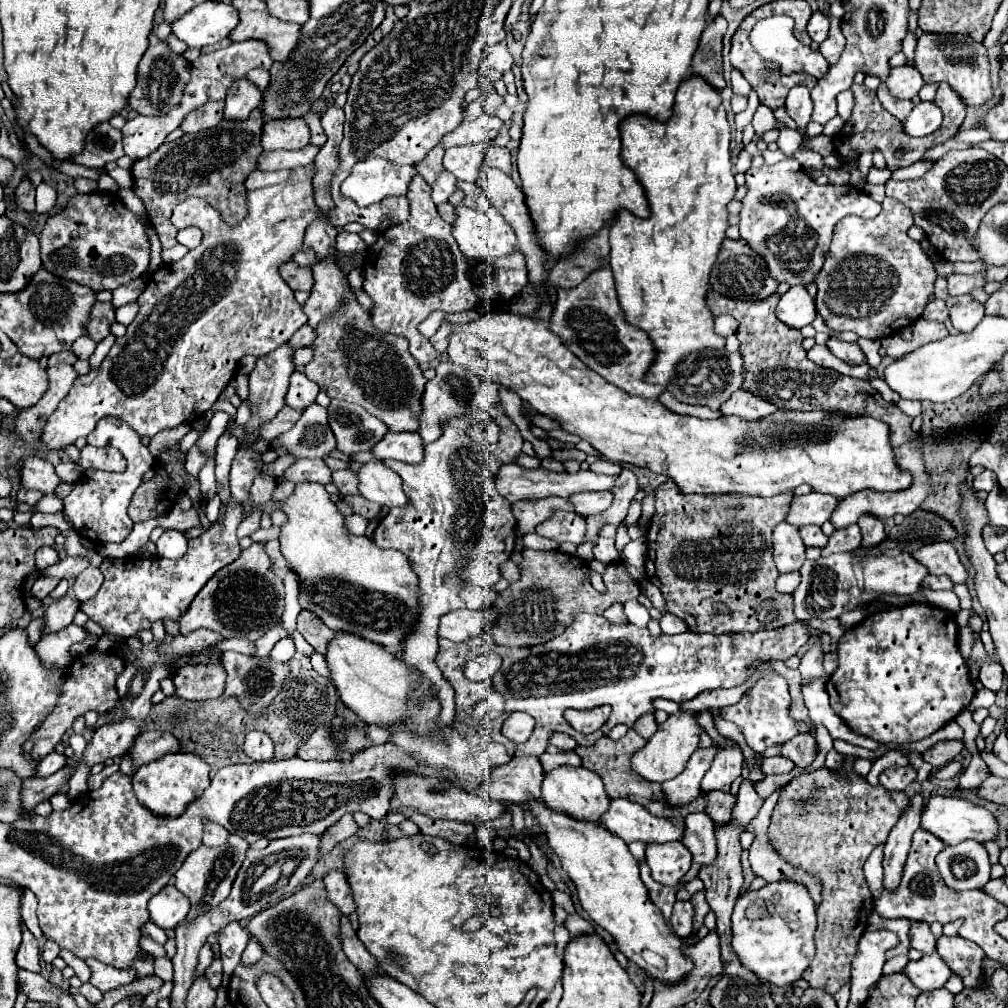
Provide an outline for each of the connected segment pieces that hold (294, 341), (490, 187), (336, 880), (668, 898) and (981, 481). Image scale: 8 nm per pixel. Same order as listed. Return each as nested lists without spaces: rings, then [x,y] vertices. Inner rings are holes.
[[[304,325],[304,327],[300,327],[300,329],[292,335],[292,339],[288,341],[288,345],[294,347],[294,349],[298,349],[298,347],[310,347],[314,339],[316,339],[316,331],[314,331],[310,325]]]
[[[482,163],[480,165],[480,171],[478,171],[478,181],[476,185],[490,197],[490,201],[494,203],[494,207],[504,215],[504,219],[512,225],[512,229],[516,231],[516,237],[518,237],[518,249],[524,253],[526,257],[526,265],[528,265],[528,279],[534,283],[534,285],[540,285],[542,279],[546,277],[546,269],[544,269],[544,251],[540,251],[540,245],[536,241],[536,235],[534,235],[534,225],[532,225],[532,219],[528,215],[528,207],[524,203],[524,193],[520,191],[520,187],[514,185],[514,181],[510,179],[510,175],[502,173],[500,169],[494,169],[490,167],[488,163]]]
[[[332,871],[324,877],[324,887],[326,887],[326,893],[328,893],[328,901],[332,901],[332,905],[338,907],[340,915],[348,917],[352,915],[356,909],[354,901],[352,901],[352,893],[350,893],[350,887],[348,887],[348,881],[344,877],[344,871]]]
[[[640,861],[640,879],[644,881],[646,889],[648,889],[648,895],[652,899],[652,903],[664,913],[664,919],[670,923],[670,915],[672,915],[672,905],[676,901],[676,889],[672,887],[664,887],[660,883],[656,883],[652,877],[650,877],[650,867],[646,861]]]
[[[984,471],[982,475],[974,477],[974,481],[972,481],[972,485],[974,485],[976,489],[984,489],[984,491],[990,491],[990,487],[992,487],[994,483],[996,483],[996,477],[992,477],[990,471]]]

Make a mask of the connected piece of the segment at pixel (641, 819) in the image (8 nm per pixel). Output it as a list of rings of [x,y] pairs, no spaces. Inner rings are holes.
[[[612,799],[608,813],[604,815],[604,827],[622,837],[626,843],[644,841],[644,843],[664,843],[664,841],[682,841],[684,823],[674,823],[664,817],[656,817],[644,807],[628,799]]]

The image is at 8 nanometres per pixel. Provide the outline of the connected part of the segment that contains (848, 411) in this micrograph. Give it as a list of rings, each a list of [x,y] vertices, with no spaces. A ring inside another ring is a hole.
[[[714,291],[708,295],[708,307],[712,315],[728,313],[732,315],[740,327],[736,337],[740,341],[740,353],[744,357],[746,377],[742,389],[774,403],[778,409],[796,409],[796,411],[834,411],[842,415],[872,415],[874,419],[886,421],[892,431],[892,445],[900,447],[902,443],[920,443],[922,435],[912,431],[912,417],[904,415],[896,405],[886,403],[876,389],[870,387],[868,381],[856,377],[844,377],[832,369],[818,367],[806,357],[802,347],[802,335],[798,329],[784,325],[776,317],[776,303],[778,293],[770,295],[768,299],[758,301],[736,301],[724,295],[716,295]]]

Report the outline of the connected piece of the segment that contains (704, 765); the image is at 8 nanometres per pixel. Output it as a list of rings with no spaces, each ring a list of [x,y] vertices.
[[[714,747],[698,749],[690,757],[684,773],[680,773],[678,777],[674,777],[672,781],[662,785],[662,789],[666,793],[666,803],[670,803],[674,807],[682,807],[682,805],[694,801],[700,795],[700,781],[702,781],[704,773],[708,771],[712,757],[714,757]]]

